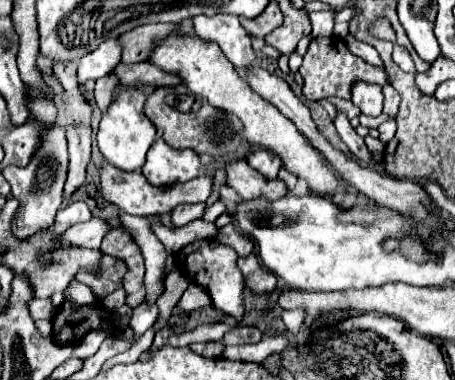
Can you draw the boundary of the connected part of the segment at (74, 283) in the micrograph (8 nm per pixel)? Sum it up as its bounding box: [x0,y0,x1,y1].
[64,278,95,306]

